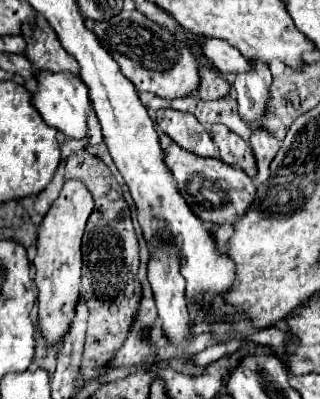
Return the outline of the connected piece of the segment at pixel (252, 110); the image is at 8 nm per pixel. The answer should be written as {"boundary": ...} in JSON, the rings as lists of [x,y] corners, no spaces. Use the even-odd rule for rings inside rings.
{"boundary":[[[252,61],[252,67],[252,73],[238,73],[234,77],[234,91],[240,117],[246,123],[262,123],[270,111],[272,75],[262,61]]]}

